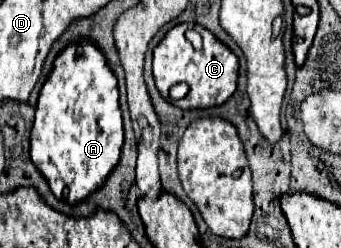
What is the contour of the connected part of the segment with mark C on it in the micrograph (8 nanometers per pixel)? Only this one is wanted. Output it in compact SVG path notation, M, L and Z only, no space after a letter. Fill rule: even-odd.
M181 23L175 25L163 39L161 43L155 47L153 51L153 77L155 77L155 85L159 89L159 93L171 101L175 107L181 109L205 109L205 107L215 107L215 105L223 105L237 89L237 71L239 71L239 61L237 57L231 53L231 49L227 45L223 45L217 37L213 37L211 31L207 31L201 25L195 25L195 29L199 31L199 35L203 37L203 49L197 51L193 49L193 45L185 39L185 31L191 29L191 23ZM175 83L189 83L191 91L187 97L173 101L169 97L169 87Z

